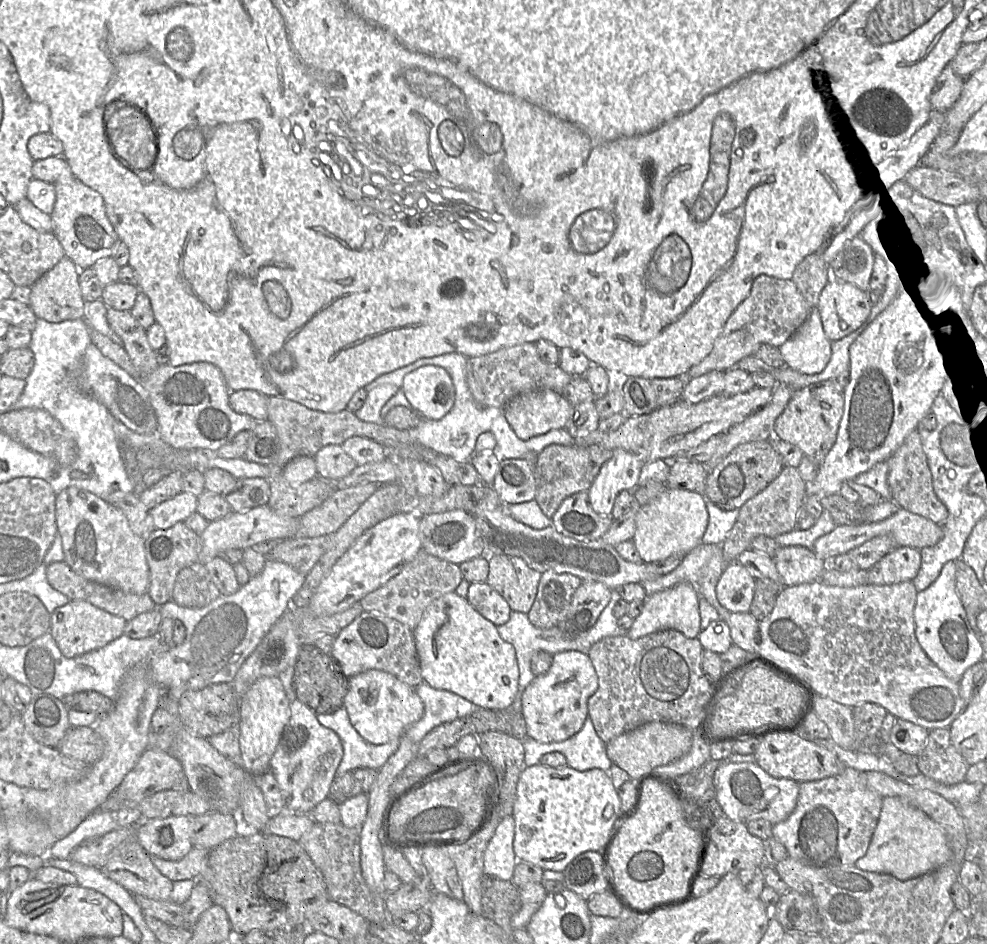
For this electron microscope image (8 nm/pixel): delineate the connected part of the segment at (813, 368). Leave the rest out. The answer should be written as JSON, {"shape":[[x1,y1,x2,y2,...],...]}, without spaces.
{"shape":[[813,308,800,328,780,347,785,363,793,370,813,375,824,370,831,357,831,341,824,333,820,314]]}

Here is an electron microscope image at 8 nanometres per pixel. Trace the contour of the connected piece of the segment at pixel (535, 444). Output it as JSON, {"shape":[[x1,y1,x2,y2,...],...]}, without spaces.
{"shape":[[447,353,434,357,422,358,407,366,377,377,367,384,364,389,369,392,376,386,382,384,394,384,400,388,404,376,422,366,437,365,444,368,451,376,455,386,455,402,452,409,439,420,421,418,421,422,416,427,407,431,408,434,416,440,416,443,421,443,437,453,449,456,458,462,469,461,475,453,475,444,478,436,483,432,489,431,495,435,496,446,492,451,500,462,506,459,515,458,529,458,534,462,538,454,551,444,575,445,577,443,576,438,573,437,566,428,551,430,545,434,533,436,528,440,517,437,508,423,502,408,483,407,474,400,466,380,466,365,468,359,468,357,460,353]]}

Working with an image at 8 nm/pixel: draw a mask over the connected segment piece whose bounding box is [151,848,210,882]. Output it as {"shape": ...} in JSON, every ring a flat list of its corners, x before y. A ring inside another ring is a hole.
{"shape":[[193,848,177,861,164,860,156,856,151,856,151,860,154,866,173,882,200,879,209,852,207,849]]}

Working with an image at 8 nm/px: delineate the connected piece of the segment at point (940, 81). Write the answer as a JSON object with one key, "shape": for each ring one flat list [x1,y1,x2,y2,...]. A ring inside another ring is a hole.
{"shape":[[950,63,947,64,938,77,930,96,933,111,946,113,959,99,964,82,965,78,955,73]]}

